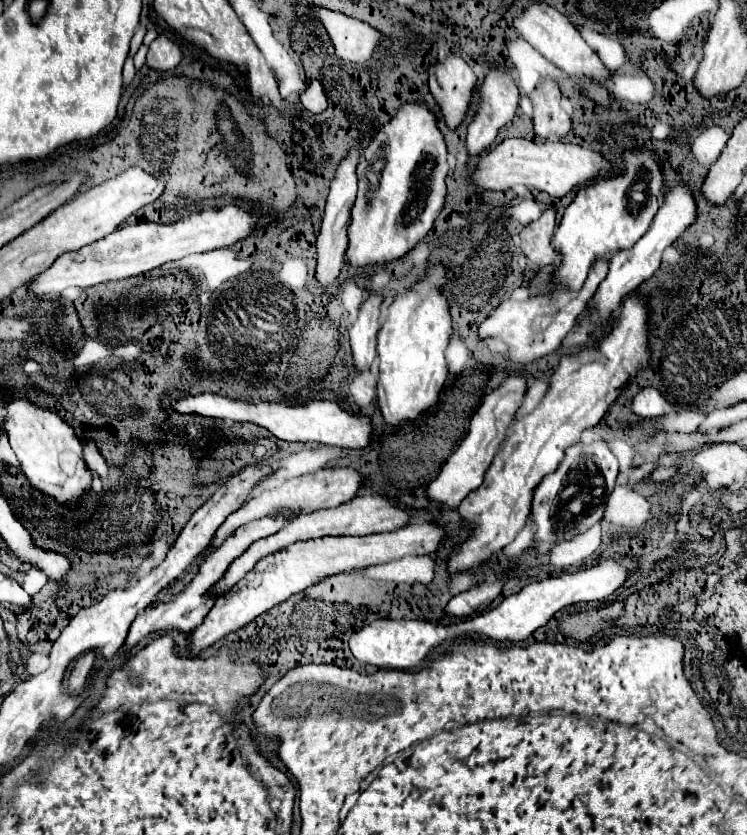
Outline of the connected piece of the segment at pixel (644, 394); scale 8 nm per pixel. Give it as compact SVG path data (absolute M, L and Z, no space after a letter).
M654 387L650 389L642 389L634 401L632 401L632 411L646 419L646 417L658 417L658 415L666 415L672 413L674 407L660 395L660 391L654 391Z

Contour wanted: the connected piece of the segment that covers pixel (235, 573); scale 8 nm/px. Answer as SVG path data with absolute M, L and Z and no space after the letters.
M362 495L362 497L354 497L350 499L348 503L342 503L334 509L320 509L320 511L314 511L314 513L306 513L306 515L300 515L296 517L292 523L288 523L284 529L280 529L278 533L270 535L270 537L264 537L264 539L258 539L254 541L240 557L236 557L228 571L224 573L224 577L216 583L216 587L212 587L212 595L224 595L226 591L230 591L234 585L238 585L254 567L260 559L264 559L266 555L270 553L276 553L292 543L298 543L298 541L308 541L308 539L314 539L314 537L324 537L324 535L370 535L370 533L382 533L382 531L394 531L402 525L406 525L410 521L410 515L400 511L394 503L386 501L384 497L380 495Z

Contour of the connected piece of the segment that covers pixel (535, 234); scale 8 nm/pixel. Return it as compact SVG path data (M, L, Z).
M546 209L540 219L528 223L522 231L520 231L520 249L522 253L536 265L552 265L556 263L558 255L550 245L550 239L554 235L556 229L556 219L554 219L554 211Z

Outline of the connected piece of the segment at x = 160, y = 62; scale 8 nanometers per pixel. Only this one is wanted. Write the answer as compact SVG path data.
M162 35L150 43L146 65L158 73L168 73L180 63L180 59L182 59L180 45Z

